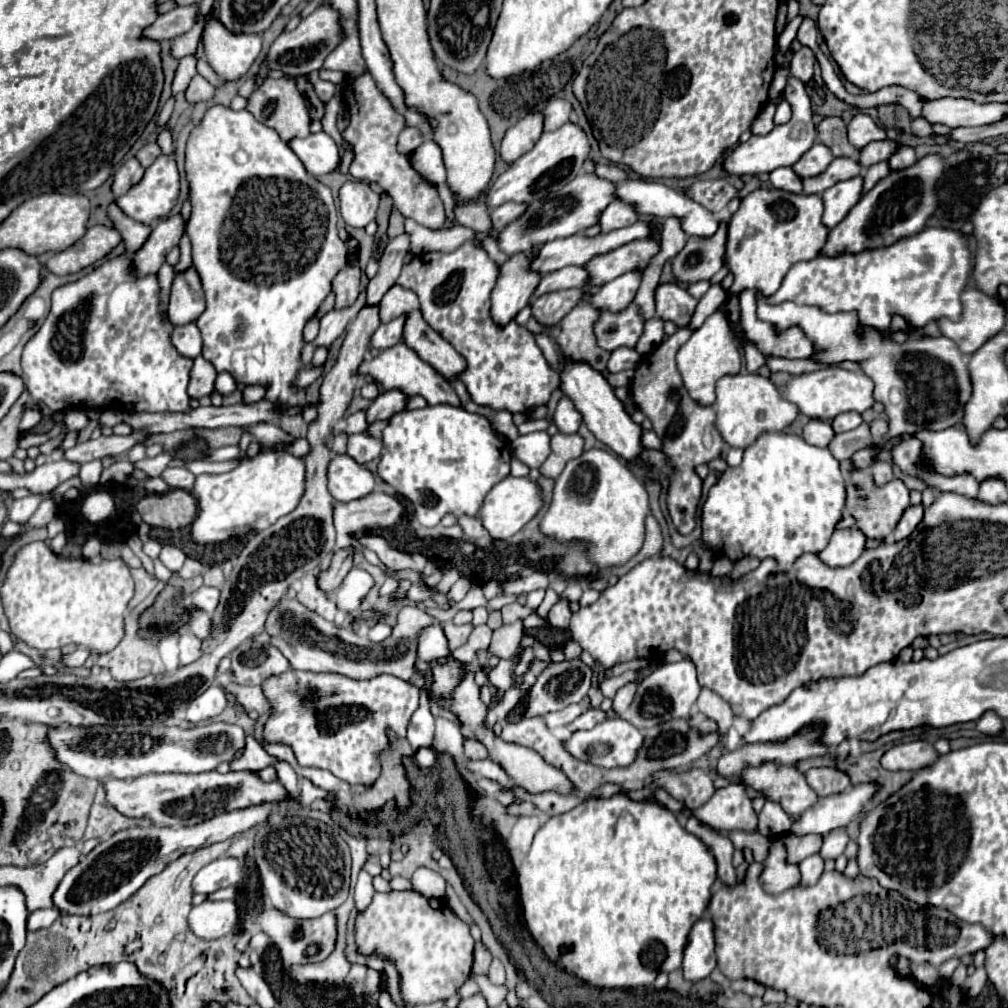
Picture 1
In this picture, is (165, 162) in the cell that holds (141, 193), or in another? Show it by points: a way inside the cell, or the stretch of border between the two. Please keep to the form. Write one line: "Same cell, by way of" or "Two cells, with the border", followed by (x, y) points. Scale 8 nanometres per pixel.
Same cell, by way of (153, 174)

